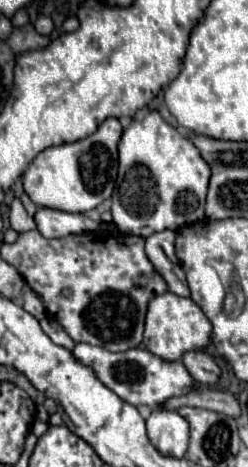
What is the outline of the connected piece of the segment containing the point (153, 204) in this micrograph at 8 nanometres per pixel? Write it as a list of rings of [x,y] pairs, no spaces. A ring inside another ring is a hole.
[[[149,111],[145,119],[131,121],[119,141],[117,195],[113,195],[113,223],[125,235],[149,237],[163,229],[181,229],[205,219],[205,197],[211,167],[199,149],[185,139],[159,111]]]

